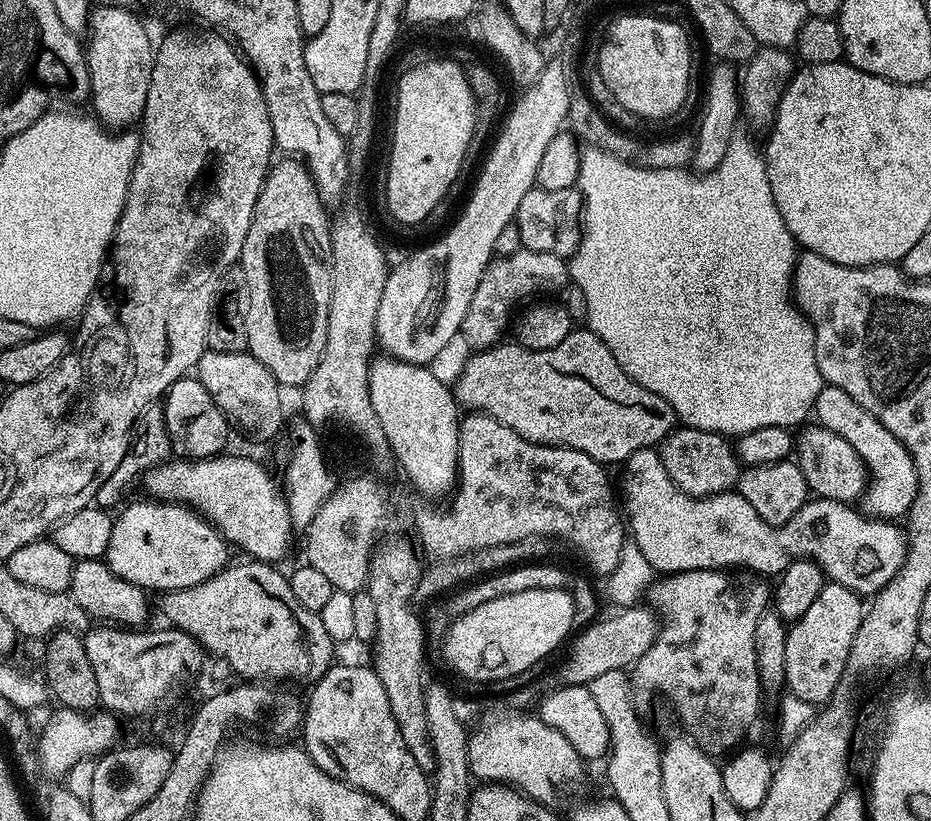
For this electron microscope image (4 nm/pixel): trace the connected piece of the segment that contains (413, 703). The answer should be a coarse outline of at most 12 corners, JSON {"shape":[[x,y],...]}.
{"shape":[[377,543],[366,585],[374,667],[406,750],[436,771],[426,722],[424,628],[408,605],[422,567]]}

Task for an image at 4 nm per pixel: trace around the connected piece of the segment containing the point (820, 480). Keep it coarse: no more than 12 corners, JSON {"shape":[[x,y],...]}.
{"shape":[[818,422],[801,427],[794,460],[809,493],[859,501],[870,473],[858,450]]}

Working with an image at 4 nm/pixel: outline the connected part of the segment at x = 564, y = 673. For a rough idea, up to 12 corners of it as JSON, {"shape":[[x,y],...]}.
{"shape":[[651,607],[597,618],[560,668],[560,684],[587,686],[628,670],[656,642]]}

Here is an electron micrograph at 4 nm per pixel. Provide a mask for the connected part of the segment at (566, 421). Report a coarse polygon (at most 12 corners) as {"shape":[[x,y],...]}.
{"shape":[[595,332],[500,342],[454,383],[461,409],[611,466],[675,410]]}

